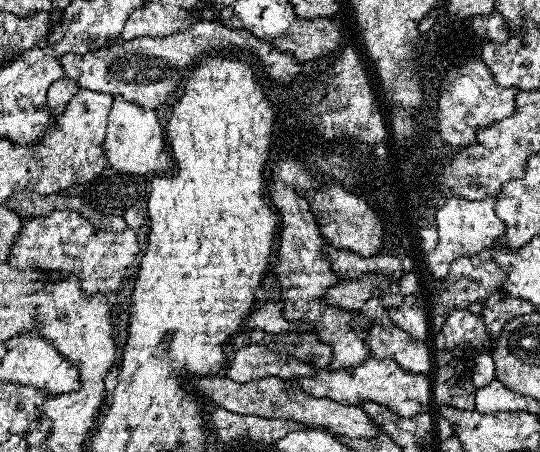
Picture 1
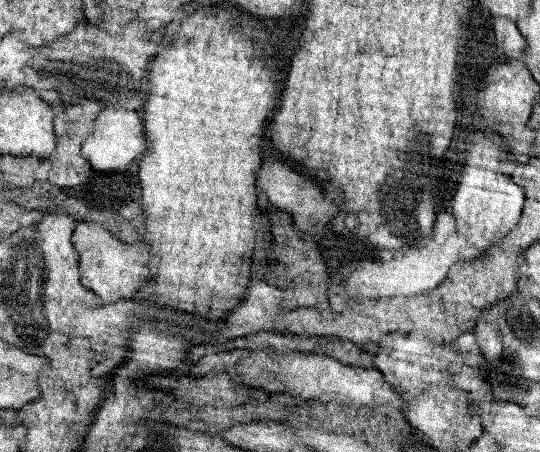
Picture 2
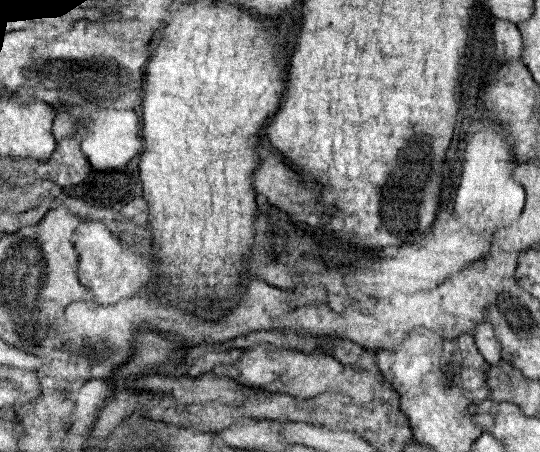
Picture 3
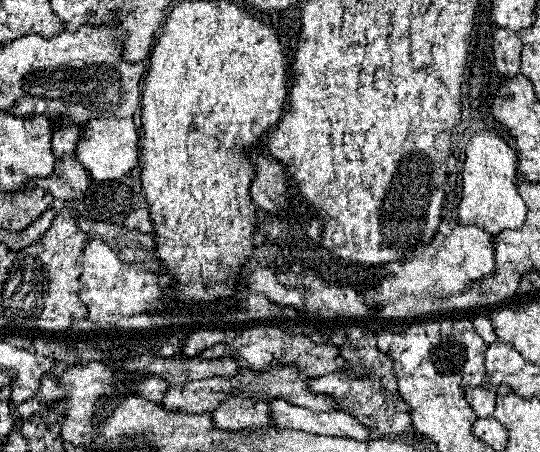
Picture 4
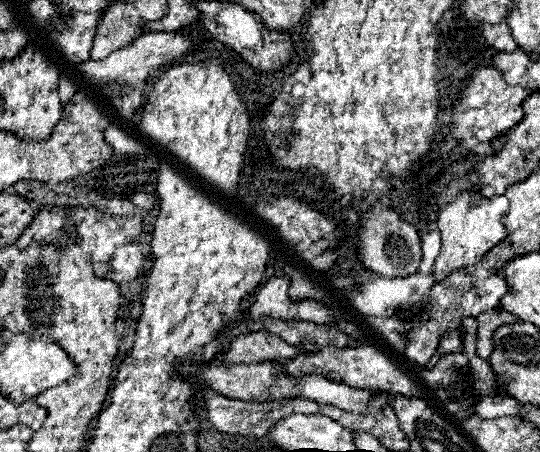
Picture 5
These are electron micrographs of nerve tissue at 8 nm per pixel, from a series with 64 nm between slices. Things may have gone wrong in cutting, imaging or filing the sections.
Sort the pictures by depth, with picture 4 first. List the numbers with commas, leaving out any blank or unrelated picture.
4, 3, 2, 5, 1

